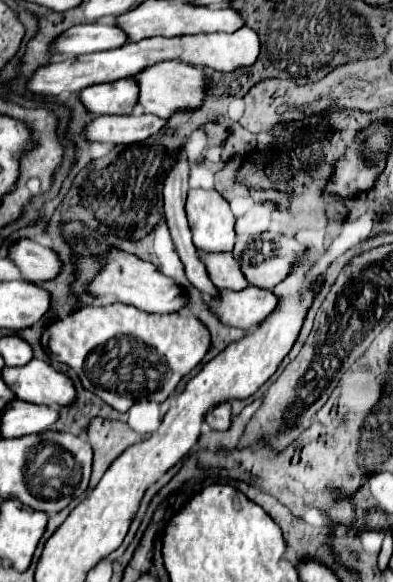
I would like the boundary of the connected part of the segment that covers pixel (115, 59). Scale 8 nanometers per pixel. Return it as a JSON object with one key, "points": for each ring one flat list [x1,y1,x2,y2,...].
{"points":[[246,26,236,30,234,34,216,32,216,34,196,34,196,36,176,36,176,38,156,36,156,38,144,38,140,42,126,42,124,46,114,48,114,50,82,54,82,56,66,58,66,60,52,60,34,70,34,74,26,82,26,90,32,94,40,94,40,96,58,96,64,90,80,92,94,84,132,76,158,60,170,60,170,58,182,58,194,66,210,66,220,72,232,72,236,68,254,64,258,54,260,54,258,36,254,30]]}

